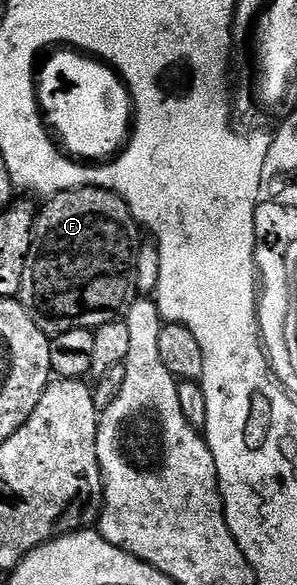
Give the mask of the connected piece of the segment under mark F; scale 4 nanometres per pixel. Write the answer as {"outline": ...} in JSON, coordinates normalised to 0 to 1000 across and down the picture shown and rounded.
{"outline":[[[239,321],[232,328],[202,328],[195,333],[172,337],[152,349],[162,350],[125,361],[121,385],[108,390],[108,419],[101,421],[101,434],[88,441],[88,455],[74,462],[74,482],[67,484],[61,511],[98,533],[131,542],[152,556],[178,554],[178,562],[189,568],[219,568],[253,561],[306,561],[313,564],[340,561],[364,552],[380,537],[401,535],[391,533],[401,526],[428,523],[431,511],[451,506],[458,499],[458,456],[465,455],[465,427],[478,409],[475,391],[414,338],[394,328],[374,328],[354,321]]]}

